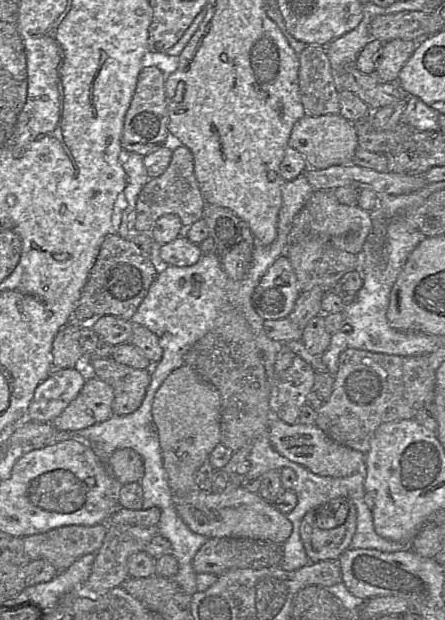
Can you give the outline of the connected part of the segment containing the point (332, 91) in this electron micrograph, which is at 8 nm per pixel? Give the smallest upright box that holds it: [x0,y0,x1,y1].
[299,45,339,116]

